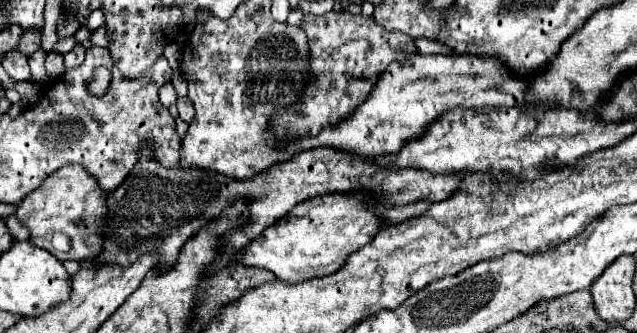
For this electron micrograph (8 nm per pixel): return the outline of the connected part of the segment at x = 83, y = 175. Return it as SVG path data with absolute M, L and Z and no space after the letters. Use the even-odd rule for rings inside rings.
M65 166L45 178L41 188L19 202L17 218L31 230L29 240L55 254L61 262L93 258L97 256L97 250L101 250L101 226L105 224L105 198L109 194L109 190L101 190L101 186L97 186L93 174L83 166ZM59 238L67 238L67 242L59 242Z

